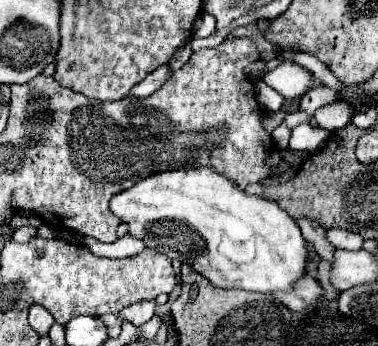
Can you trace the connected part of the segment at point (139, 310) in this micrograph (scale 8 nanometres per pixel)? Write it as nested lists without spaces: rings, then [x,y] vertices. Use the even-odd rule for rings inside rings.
[[[149,300],[149,302],[141,302],[141,304],[127,306],[127,310],[119,312],[119,318],[131,322],[139,330],[141,324],[147,322],[153,314],[155,314],[155,300]]]

